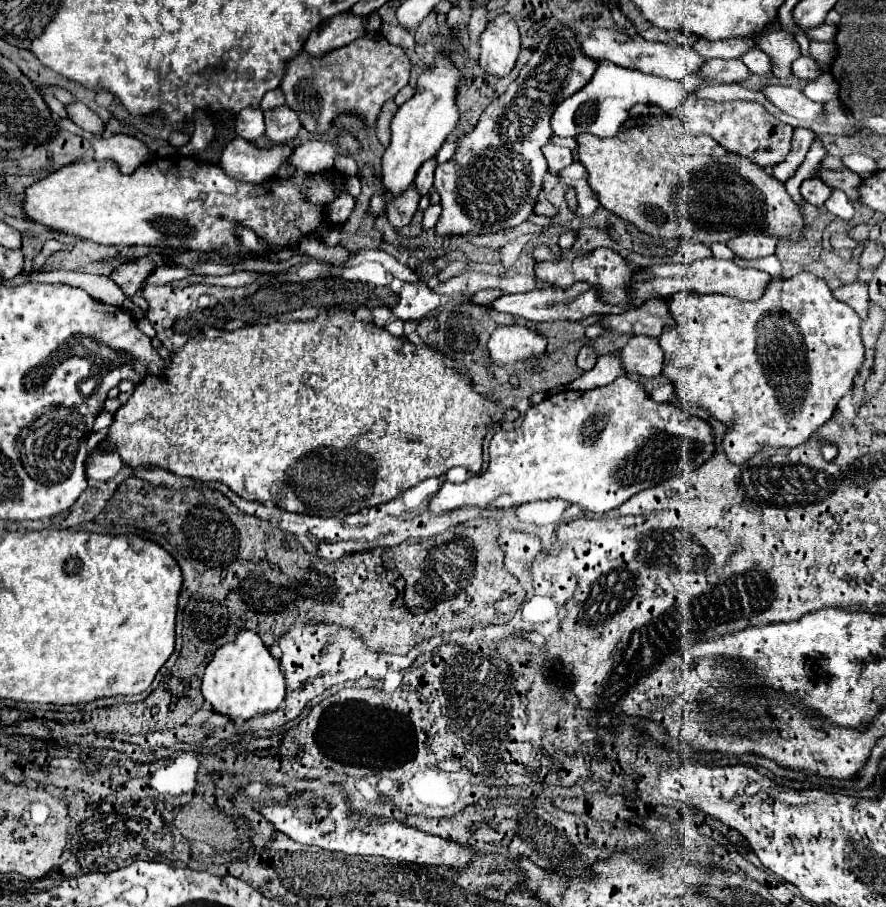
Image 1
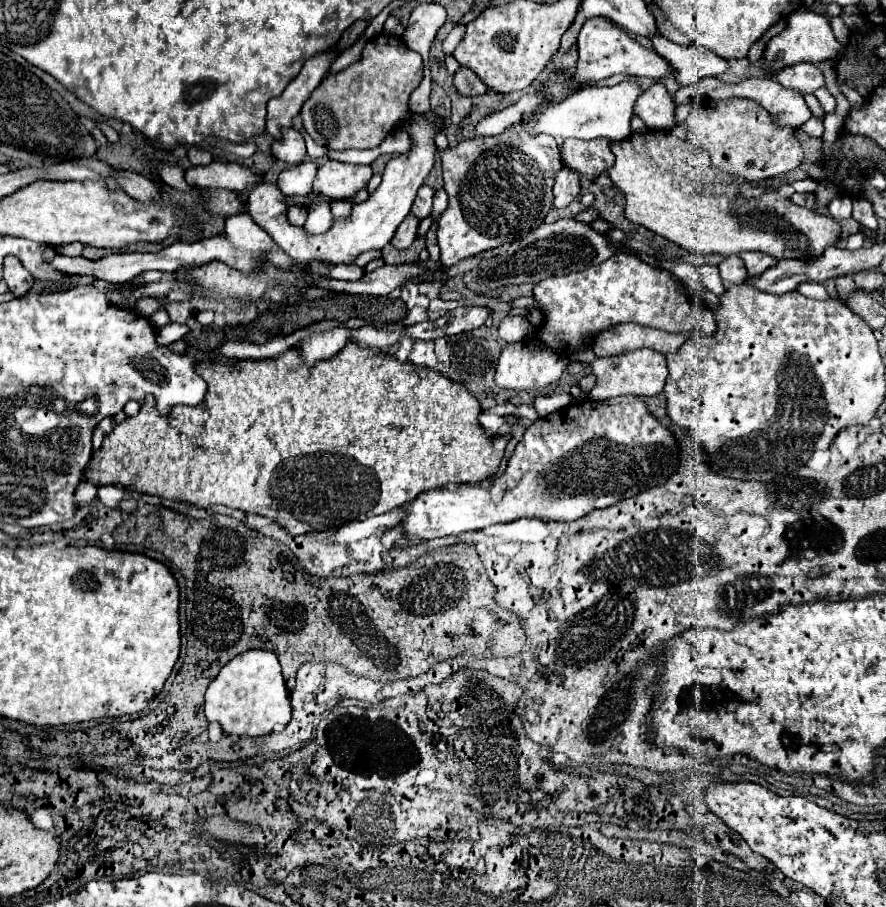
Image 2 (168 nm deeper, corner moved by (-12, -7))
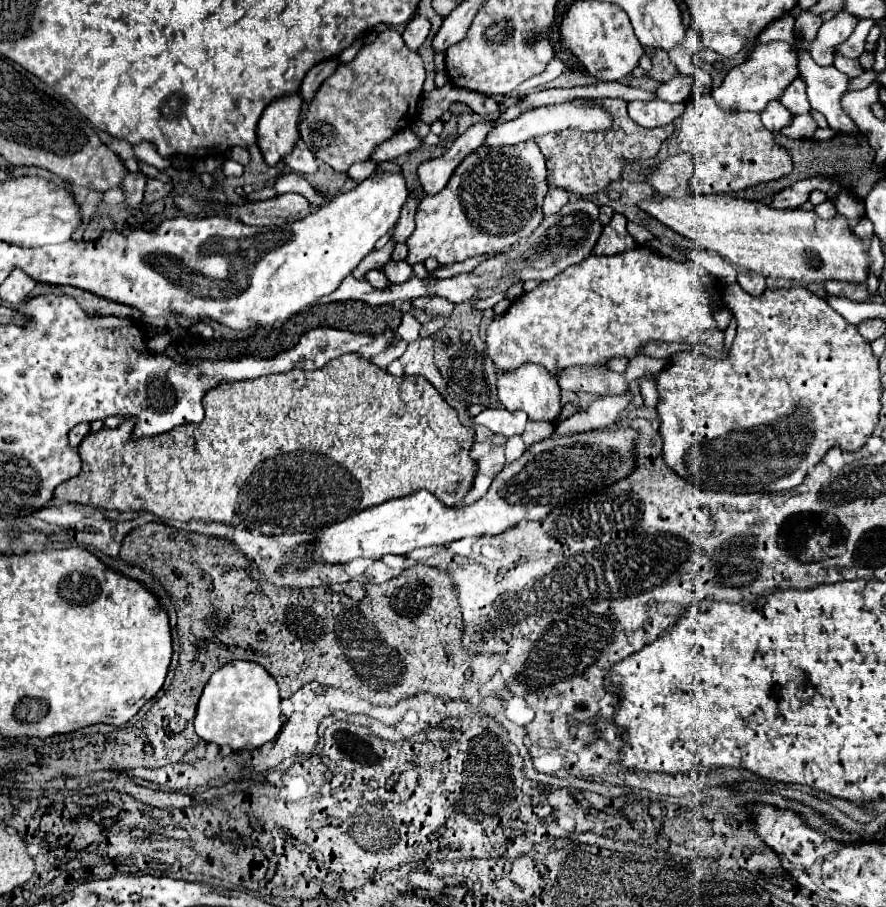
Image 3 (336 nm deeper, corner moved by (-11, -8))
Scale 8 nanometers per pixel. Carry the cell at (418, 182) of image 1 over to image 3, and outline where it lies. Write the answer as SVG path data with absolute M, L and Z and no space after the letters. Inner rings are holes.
M411 199L411 201L407 201L407 203L403 205L401 215L399 215L399 221L395 223L395 229L393 229L393 233L391 233L391 239L393 239L395 243L407 241L407 237L413 233L413 229L415 229L415 211L417 211L417 205L419 205L417 199Z

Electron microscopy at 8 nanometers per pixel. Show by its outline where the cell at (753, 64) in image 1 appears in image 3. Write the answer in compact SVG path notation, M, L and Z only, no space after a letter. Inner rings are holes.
M795 79L787 91L783 93L783 97L779 99L793 115L801 115L801 113L807 113L811 111L811 105L807 101L807 95L805 95L805 85L801 79Z

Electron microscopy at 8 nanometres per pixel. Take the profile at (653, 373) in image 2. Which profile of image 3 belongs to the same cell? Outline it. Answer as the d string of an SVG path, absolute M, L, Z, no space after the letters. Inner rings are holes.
M643 377L641 379L641 395L643 395L643 401L647 407L655 407L657 401L659 401L659 395L657 395L657 389L655 389L655 381L651 381L649 377Z

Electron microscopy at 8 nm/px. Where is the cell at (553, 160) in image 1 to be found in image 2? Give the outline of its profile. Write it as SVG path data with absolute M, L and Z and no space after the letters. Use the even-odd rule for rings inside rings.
M562 168L556 172L554 182L554 208L568 206L580 194L580 176L576 172Z

